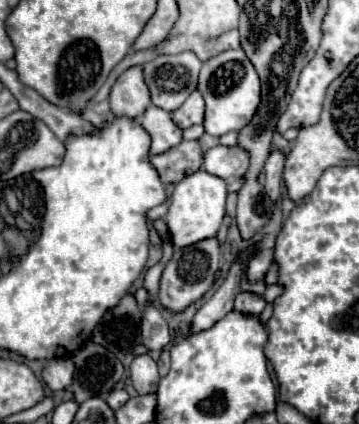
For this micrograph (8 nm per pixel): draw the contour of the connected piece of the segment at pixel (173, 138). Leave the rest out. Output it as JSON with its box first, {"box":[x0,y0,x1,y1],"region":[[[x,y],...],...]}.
{"box":[138,105,182,155],"region":[[[150,105],[144,115],[138,119],[138,123],[148,131],[152,143],[150,153],[160,155],[172,147],[176,147],[182,141],[182,129],[176,127],[170,119],[170,113],[164,109],[158,109]]]}

